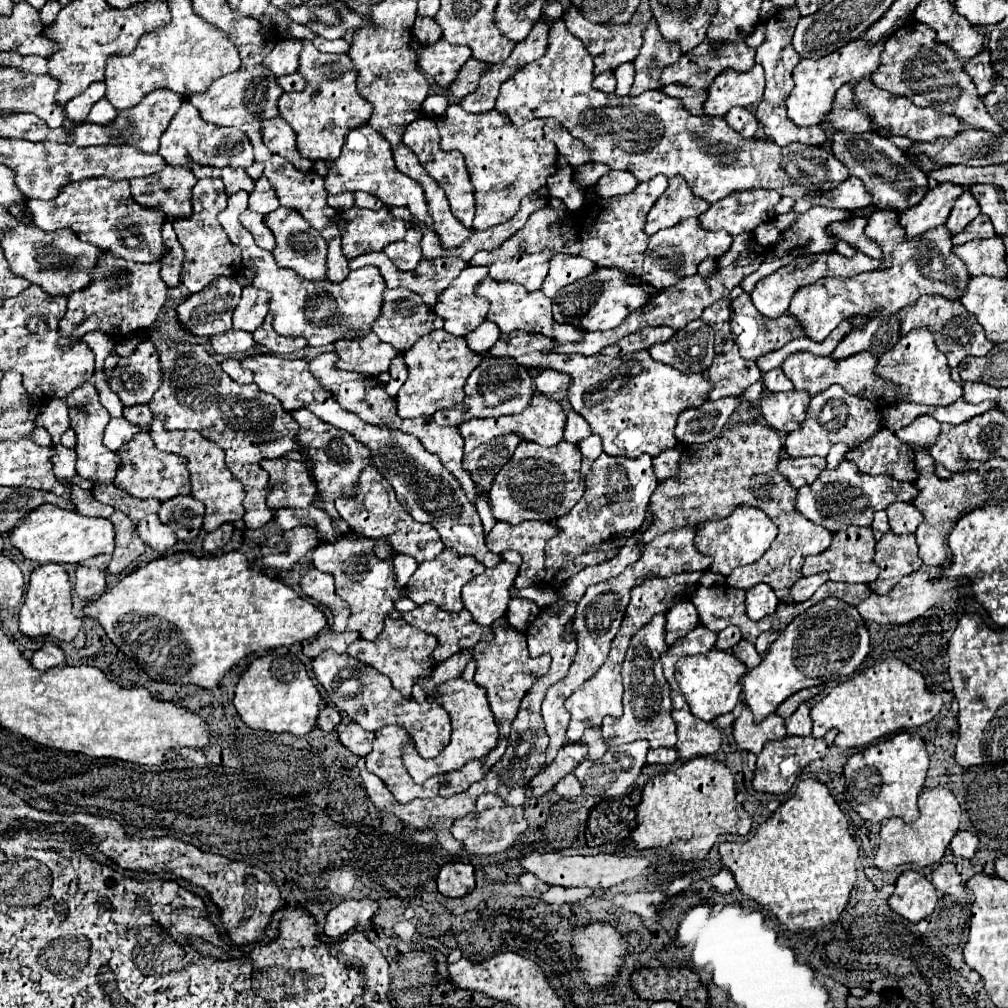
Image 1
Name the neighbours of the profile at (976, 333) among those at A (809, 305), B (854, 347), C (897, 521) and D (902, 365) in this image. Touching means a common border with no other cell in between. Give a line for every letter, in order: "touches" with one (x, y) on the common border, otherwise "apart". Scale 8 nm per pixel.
A: touches (928, 294)
B: touches (898, 323)
C: apart
D: touches (933, 340)

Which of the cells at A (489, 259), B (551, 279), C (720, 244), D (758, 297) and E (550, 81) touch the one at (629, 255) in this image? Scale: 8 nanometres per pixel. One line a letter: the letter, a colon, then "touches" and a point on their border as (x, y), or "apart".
A: touches (579, 240)
B: touches (588, 259)
C: touches (643, 255)
D: apart
E: touches (655, 176)

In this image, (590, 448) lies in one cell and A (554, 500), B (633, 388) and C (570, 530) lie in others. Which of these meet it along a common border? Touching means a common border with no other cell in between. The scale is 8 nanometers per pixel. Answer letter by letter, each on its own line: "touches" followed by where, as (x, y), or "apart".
A: touches (580, 462)
B: touches (600, 440)
C: touches (591, 466)

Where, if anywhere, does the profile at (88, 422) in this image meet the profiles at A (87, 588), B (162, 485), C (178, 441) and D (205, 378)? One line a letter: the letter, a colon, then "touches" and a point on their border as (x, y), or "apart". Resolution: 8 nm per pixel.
A: apart
B: touches (117, 467)
C: apart
D: apart

